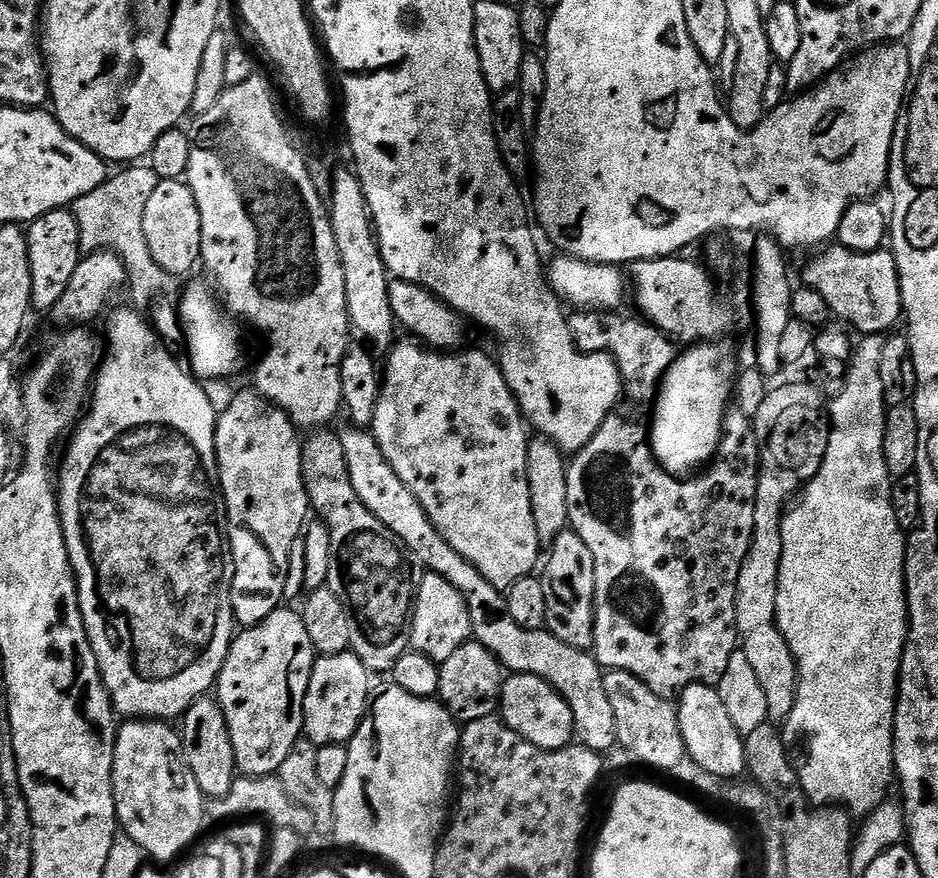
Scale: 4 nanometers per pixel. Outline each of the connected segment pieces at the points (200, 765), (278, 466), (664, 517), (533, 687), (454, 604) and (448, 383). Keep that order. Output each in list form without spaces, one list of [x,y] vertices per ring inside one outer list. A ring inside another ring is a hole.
[[[212,698],[196,700],[184,711],[182,723],[184,728],[179,729],[182,751],[188,770],[194,774],[194,782],[198,782],[205,797],[215,798],[230,794],[230,786],[238,778],[238,769],[228,723],[219,703]]]
[[[255,390],[237,391],[229,409],[220,414],[216,422],[216,471],[224,497],[226,544],[230,549],[230,607],[235,623],[244,628],[253,628],[255,624],[262,623],[275,608],[281,607],[290,546],[301,539],[309,519],[307,516],[310,516],[302,478],[302,440],[296,435],[298,429],[292,419]]]
[[[576,310],[573,311],[573,313],[568,316],[568,325],[572,331],[573,340],[577,342],[583,342],[583,340],[593,340],[594,343],[601,344],[601,346],[604,347],[601,349],[603,349],[607,355],[614,358],[614,362],[620,371],[620,382],[622,385],[623,396],[622,403],[619,405],[619,407],[617,407],[615,412],[611,412],[611,414],[606,417],[606,419],[602,422],[602,426],[598,426],[598,430],[594,436],[590,438],[590,442],[586,442],[586,446],[582,446],[582,450],[578,453],[575,453],[575,455],[571,457],[570,463],[568,464],[568,477],[566,478],[566,506],[568,507],[568,523],[570,525],[571,531],[576,532],[578,534],[578,538],[582,538],[582,542],[586,542],[586,546],[590,546],[590,554],[594,554],[594,594],[596,595],[596,613],[594,614],[594,634],[592,635],[591,651],[594,653],[596,662],[600,665],[601,669],[626,670],[630,674],[634,674],[634,678],[638,678],[646,686],[650,686],[650,690],[654,690],[654,694],[658,694],[661,696],[661,698],[663,698],[663,700],[672,700],[673,698],[678,697],[684,688],[694,683],[709,684],[713,686],[719,685],[721,678],[723,678],[726,674],[726,666],[730,666],[730,658],[738,650],[738,635],[735,616],[736,587],[738,586],[739,571],[742,568],[743,559],[746,558],[747,551],[750,550],[752,535],[754,534],[754,508],[762,461],[760,458],[760,439],[758,439],[755,434],[753,417],[742,414],[739,412],[739,410],[729,411],[724,417],[724,436],[720,439],[720,445],[718,446],[715,459],[713,459],[711,465],[705,467],[699,474],[689,475],[687,478],[670,475],[666,469],[660,466],[660,463],[656,460],[656,455],[652,452],[652,445],[650,443],[650,428],[646,421],[650,416],[649,404],[656,399],[658,385],[664,378],[664,371],[666,371],[666,369],[676,361],[678,348],[675,348],[675,346],[672,345],[675,343],[673,343],[669,337],[665,336],[664,333],[659,332],[655,326],[645,322],[643,319],[635,318],[636,320],[631,320],[631,318],[628,316],[616,316],[620,314],[617,314],[612,310]],[[608,640],[612,640],[612,648],[614,651],[616,651],[616,656],[612,656],[611,650],[608,649]]]
[[[525,672],[509,675],[500,690],[499,715],[506,726],[542,750],[558,750],[573,743],[576,723],[572,707],[546,681]]]
[[[424,572],[418,580],[416,603],[412,610],[412,634],[410,644],[417,652],[421,652],[431,660],[442,662],[458,650],[458,646],[469,643],[472,636],[470,614],[462,594],[454,590],[446,578],[433,572]]]
[[[405,339],[393,343],[386,356],[388,361],[382,364],[380,397],[376,402],[374,418],[370,425],[371,434],[378,442],[378,450],[382,450],[386,462],[390,462],[394,474],[398,474],[398,478],[402,478],[402,482],[408,487],[410,494],[414,494],[414,498],[418,498],[422,510],[426,510],[426,514],[438,534],[466,562],[474,565],[495,588],[507,590],[524,576],[533,575],[534,569],[532,567],[535,566],[536,559],[538,559],[538,564],[542,556],[542,542],[538,538],[538,532],[534,526],[534,514],[530,506],[530,482],[526,478],[526,450],[528,449],[530,432],[526,427],[520,406],[517,404],[503,374],[500,373],[499,363],[493,357],[491,360],[484,352],[462,352],[463,350],[460,350],[455,354],[449,354],[447,351],[429,350],[411,339]]]

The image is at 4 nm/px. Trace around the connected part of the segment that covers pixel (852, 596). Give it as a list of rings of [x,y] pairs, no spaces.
[[[864,334],[860,341],[855,341],[854,347],[850,352],[850,359],[846,364],[846,375],[842,380],[842,387],[840,393],[833,398],[832,404],[830,400],[830,419],[832,422],[832,433],[830,434],[830,442],[826,446],[826,458],[822,462],[822,466],[818,470],[818,474],[814,474],[812,480],[807,481],[803,485],[802,491],[799,493],[796,505],[789,507],[784,513],[783,520],[781,522],[781,534],[782,534],[782,556],[781,556],[781,569],[778,570],[778,596],[777,596],[777,610],[776,610],[776,624],[783,634],[786,643],[789,644],[789,650],[792,651],[793,658],[796,659],[796,666],[799,672],[799,681],[796,685],[796,701],[794,702],[793,712],[788,716],[788,719],[784,721],[782,728],[789,737],[792,736],[805,736],[808,739],[808,757],[804,760],[804,765],[799,765],[798,768],[798,787],[809,801],[816,806],[839,806],[847,810],[853,817],[863,818],[876,809],[879,804],[885,803],[886,797],[884,796],[888,792],[888,783],[893,783],[894,769],[896,767],[896,755],[894,754],[894,726],[896,725],[896,691],[900,689],[900,660],[904,657],[904,647],[908,641],[908,588],[904,585],[904,554],[906,551],[906,534],[898,526],[898,518],[894,518],[894,506],[892,505],[892,486],[893,479],[889,476],[886,470],[886,458],[884,457],[884,417],[886,415],[886,405],[884,403],[884,395],[882,394],[882,374],[880,373],[880,363],[882,362],[882,346],[885,342],[885,337],[881,336],[868,336],[872,334]]]

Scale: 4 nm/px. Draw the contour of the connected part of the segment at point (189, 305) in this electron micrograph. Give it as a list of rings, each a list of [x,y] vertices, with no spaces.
[[[192,284],[185,290],[184,297],[178,300],[186,350],[188,346],[188,360],[192,363],[191,371],[205,381],[232,378],[240,368],[241,325],[225,311],[209,285],[208,288],[204,284]]]

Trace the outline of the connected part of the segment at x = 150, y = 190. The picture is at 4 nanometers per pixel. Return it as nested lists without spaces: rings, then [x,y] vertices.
[[[146,164],[131,165],[130,170],[120,174],[113,173],[98,189],[91,191],[88,195],[82,195],[70,206],[72,217],[78,222],[81,231],[81,251],[91,254],[96,251],[106,249],[116,253],[122,261],[127,272],[126,282],[128,291],[137,311],[149,309],[152,299],[163,289],[162,282],[167,281],[165,272],[158,266],[157,262],[150,255],[150,246],[147,245],[146,234],[143,233],[143,215],[145,214],[148,199],[154,194],[155,187],[158,186],[160,179],[151,166]]]

